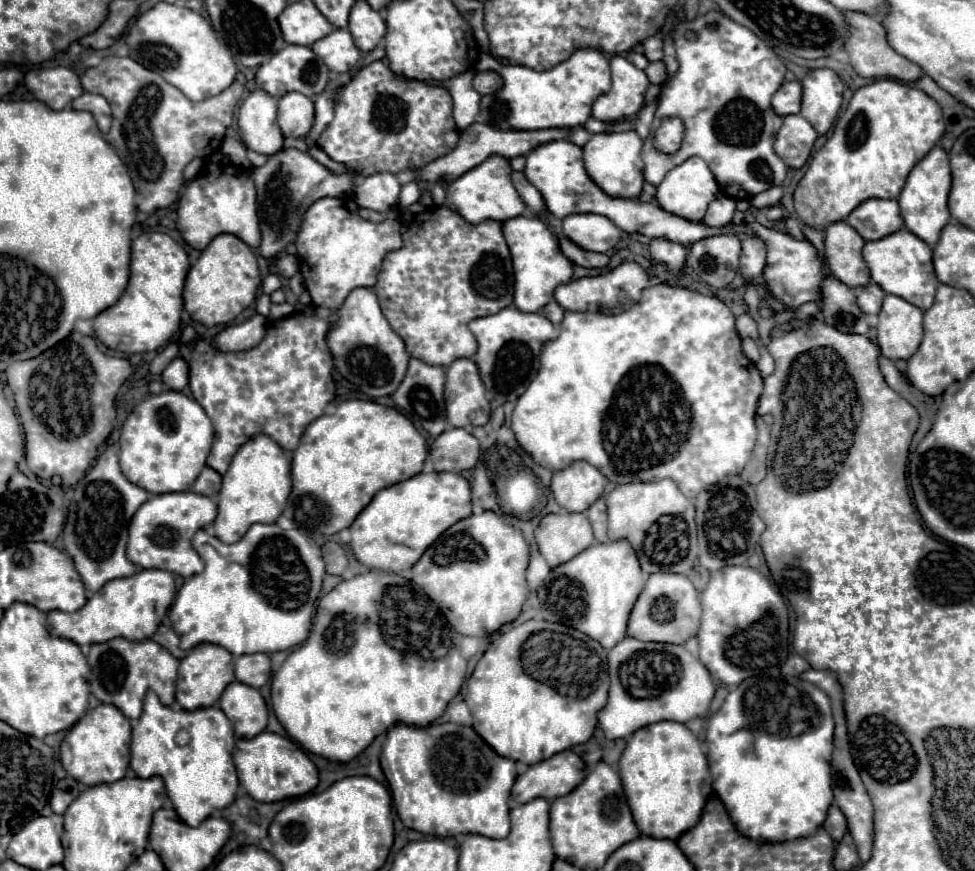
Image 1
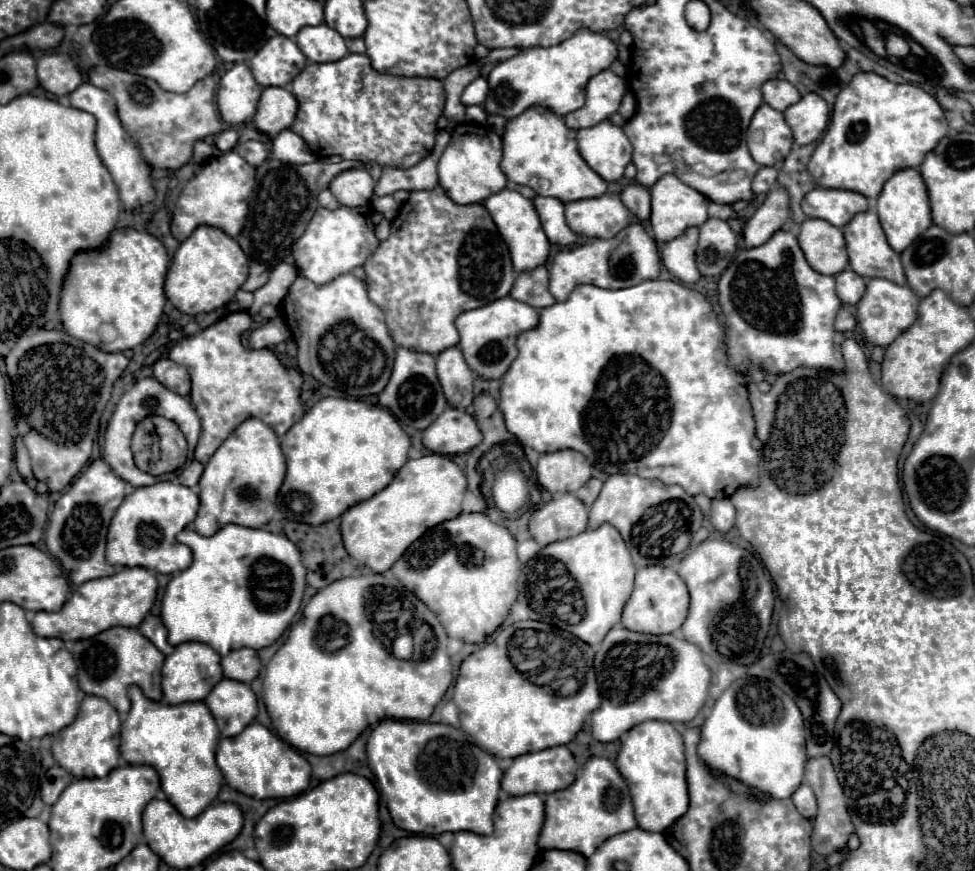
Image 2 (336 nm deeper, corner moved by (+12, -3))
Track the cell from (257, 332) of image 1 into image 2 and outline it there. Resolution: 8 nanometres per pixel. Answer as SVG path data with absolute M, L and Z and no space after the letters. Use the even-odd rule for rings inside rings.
M275 317L275 319L267 321L265 325L261 325L259 329L251 331L249 345L251 345L251 349L273 349L275 345L287 341L289 337L291 337L291 331L289 331L287 323L281 317Z

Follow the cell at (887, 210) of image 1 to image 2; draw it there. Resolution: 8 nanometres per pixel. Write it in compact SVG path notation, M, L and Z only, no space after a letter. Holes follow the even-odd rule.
M815 187L803 199L803 213L807 217L825 219L835 227L843 227L857 211L867 211L869 201L855 191Z

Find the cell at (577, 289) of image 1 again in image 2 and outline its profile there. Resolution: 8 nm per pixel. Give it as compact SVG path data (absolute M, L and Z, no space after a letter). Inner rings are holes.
M631 223L613 239L593 239L569 251L559 251L549 271L549 291L557 301L565 301L575 285L591 283L605 289L623 289L657 279L661 271L659 247L643 223Z

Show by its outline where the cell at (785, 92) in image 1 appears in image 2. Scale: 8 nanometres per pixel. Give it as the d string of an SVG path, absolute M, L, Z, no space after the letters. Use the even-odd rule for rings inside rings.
M769 79L763 83L763 101L777 107L777 111L785 111L797 99L801 99L797 87L785 79Z

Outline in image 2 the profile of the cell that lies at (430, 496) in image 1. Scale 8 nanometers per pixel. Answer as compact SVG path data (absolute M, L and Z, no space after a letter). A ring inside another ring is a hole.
M429 453L419 459L409 459L383 491L349 507L341 515L341 533L347 553L359 565L367 565L375 573L385 573L429 527L455 519L461 513L465 491L465 473L447 455Z

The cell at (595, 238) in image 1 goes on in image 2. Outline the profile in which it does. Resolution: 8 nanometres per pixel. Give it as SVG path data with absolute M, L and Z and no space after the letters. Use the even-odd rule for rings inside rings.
M605 193L601 197L593 197L593 199L579 199L573 203L565 205L565 217L567 217L567 225L579 233L585 239L609 239L613 235L617 235L621 229L627 227L631 213L629 209L621 203L619 193Z

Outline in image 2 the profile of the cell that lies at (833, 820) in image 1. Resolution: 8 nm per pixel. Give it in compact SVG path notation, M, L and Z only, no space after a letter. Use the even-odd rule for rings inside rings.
M803 783L793 795L791 795L791 801L793 805L797 807L797 811L801 811L801 815L805 815L807 819L813 819L817 815L817 801L815 801L815 795L813 795L813 789Z

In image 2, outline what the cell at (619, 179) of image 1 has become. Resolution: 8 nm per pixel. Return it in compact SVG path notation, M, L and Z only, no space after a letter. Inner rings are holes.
M601 121L593 127L579 129L577 143L581 157L605 181L617 181L623 177L633 147L621 127L611 121Z

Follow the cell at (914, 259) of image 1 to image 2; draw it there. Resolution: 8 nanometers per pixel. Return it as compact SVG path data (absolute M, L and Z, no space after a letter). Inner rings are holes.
M873 209L863 211L863 213L857 213L857 215L849 221L849 227L847 227L847 225L843 227L843 235L845 235L849 265L851 265L851 269L853 269L855 273L859 273L861 277L883 277L883 279L889 279L889 281L901 283L901 285L907 283L905 273L903 273L903 267L901 267L901 259L899 259L899 255L889 247L889 243L887 243L887 239L885 239L885 233L881 231L877 213L875 213Z

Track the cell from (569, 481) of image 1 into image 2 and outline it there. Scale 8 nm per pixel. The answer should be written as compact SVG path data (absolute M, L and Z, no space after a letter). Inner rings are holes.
M573 449L543 453L535 467L539 485L549 493L575 493L591 479L591 469L585 455Z

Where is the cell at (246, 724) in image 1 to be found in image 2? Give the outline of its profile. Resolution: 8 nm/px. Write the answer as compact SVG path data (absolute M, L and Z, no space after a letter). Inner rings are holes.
M221 679L217 687L205 697L205 705L219 721L221 737L239 735L257 715L257 697L247 683Z

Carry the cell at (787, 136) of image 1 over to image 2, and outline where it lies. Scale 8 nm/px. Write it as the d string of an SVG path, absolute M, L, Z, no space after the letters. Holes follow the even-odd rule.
M763 103L747 129L747 147L759 165L779 165L791 151L793 135L781 111Z

